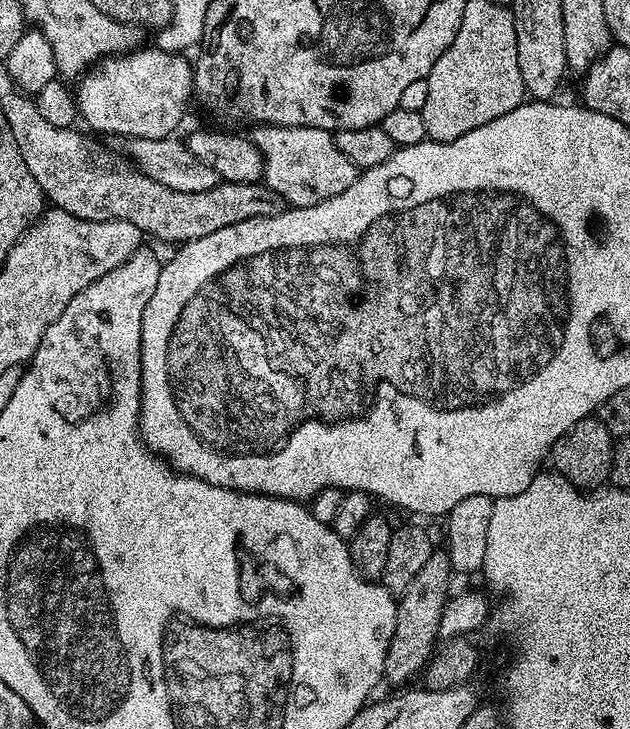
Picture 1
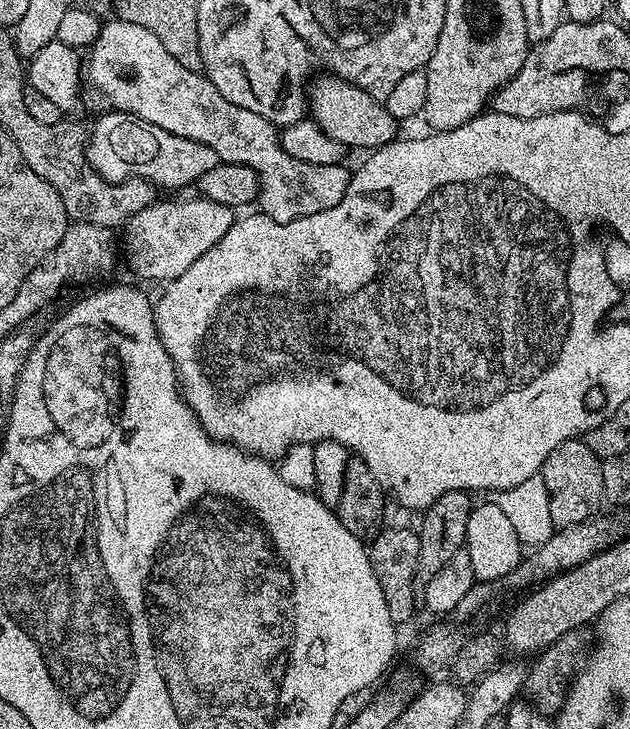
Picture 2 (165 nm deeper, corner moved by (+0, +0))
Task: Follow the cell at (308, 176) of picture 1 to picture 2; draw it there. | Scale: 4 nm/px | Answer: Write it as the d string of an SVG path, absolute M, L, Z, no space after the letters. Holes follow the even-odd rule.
M113 18L101 27L90 48L92 53L86 56L86 80L98 95L105 96L113 109L162 126L170 134L210 146L223 163L250 166L260 179L259 211L274 222L294 222L342 202L352 181L352 172L344 169L343 163L311 164L290 158L280 145L277 125L254 114L254 110L226 102L207 76L186 70L146 26Z

